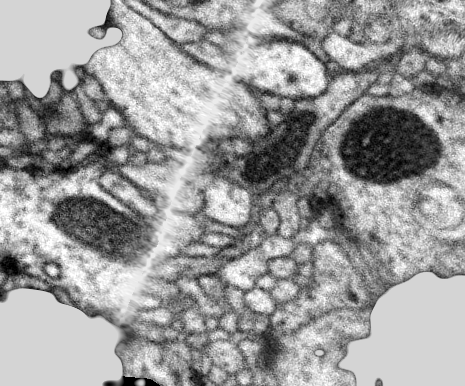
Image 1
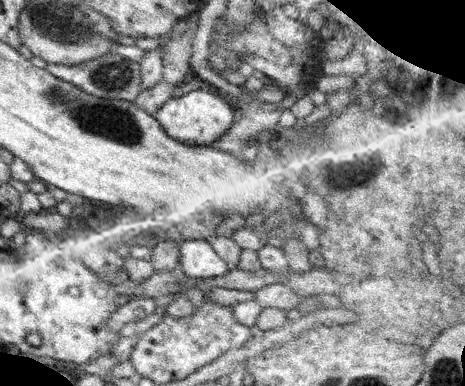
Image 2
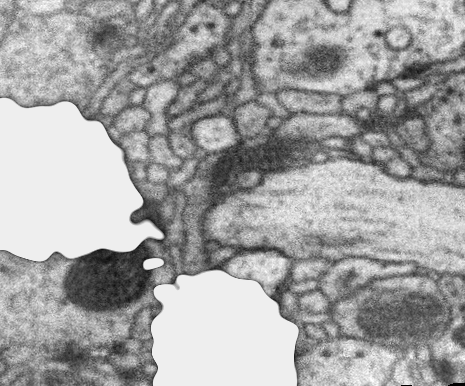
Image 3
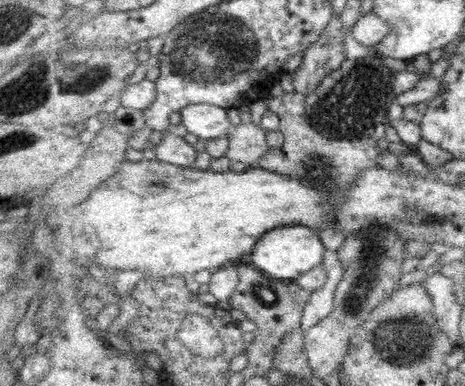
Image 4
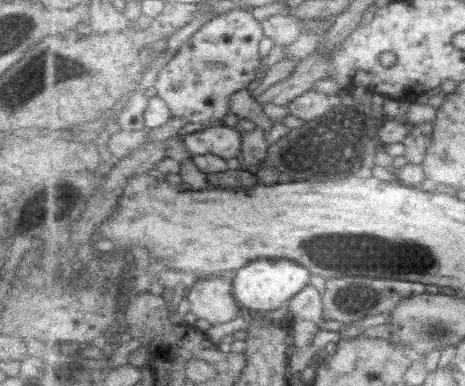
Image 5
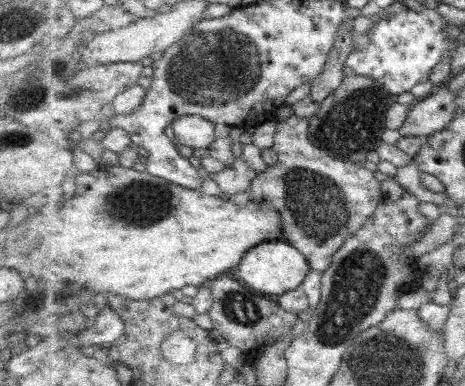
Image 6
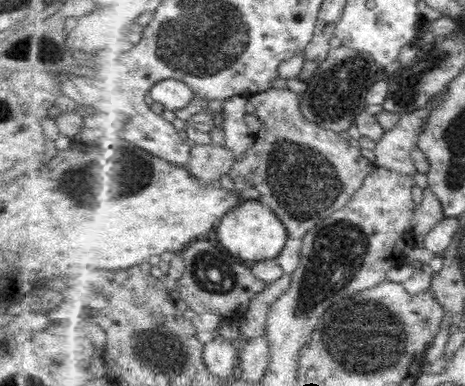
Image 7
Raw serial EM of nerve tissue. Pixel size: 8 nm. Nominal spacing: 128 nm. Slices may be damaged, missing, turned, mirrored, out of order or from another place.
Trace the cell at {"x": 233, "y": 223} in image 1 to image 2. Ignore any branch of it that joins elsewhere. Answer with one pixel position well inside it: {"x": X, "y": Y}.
{"x": 196, "y": 258}

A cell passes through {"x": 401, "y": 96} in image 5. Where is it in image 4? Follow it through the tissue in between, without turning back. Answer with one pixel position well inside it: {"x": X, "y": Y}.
{"x": 419, "y": 25}

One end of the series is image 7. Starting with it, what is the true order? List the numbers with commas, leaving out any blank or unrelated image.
7, 6, 4, 5, 2, 3, 1

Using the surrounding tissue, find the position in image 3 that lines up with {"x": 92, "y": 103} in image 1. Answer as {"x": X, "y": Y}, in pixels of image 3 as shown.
{"x": 390, "y": 161}

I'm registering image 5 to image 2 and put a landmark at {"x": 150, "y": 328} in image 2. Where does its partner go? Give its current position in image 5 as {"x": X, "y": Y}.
{"x": 251, "y": 64}

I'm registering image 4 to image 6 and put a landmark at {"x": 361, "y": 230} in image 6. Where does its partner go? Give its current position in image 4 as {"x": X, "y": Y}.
{"x": 372, "y": 202}

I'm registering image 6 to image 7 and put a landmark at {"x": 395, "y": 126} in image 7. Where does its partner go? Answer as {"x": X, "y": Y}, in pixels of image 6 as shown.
{"x": 413, "y": 150}

